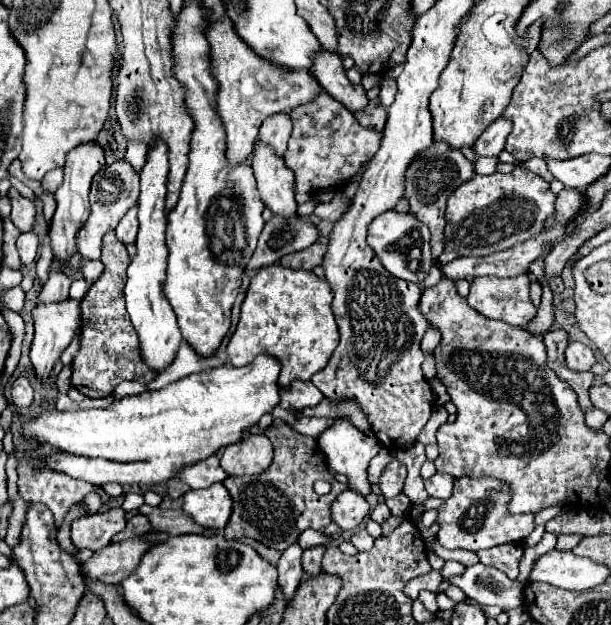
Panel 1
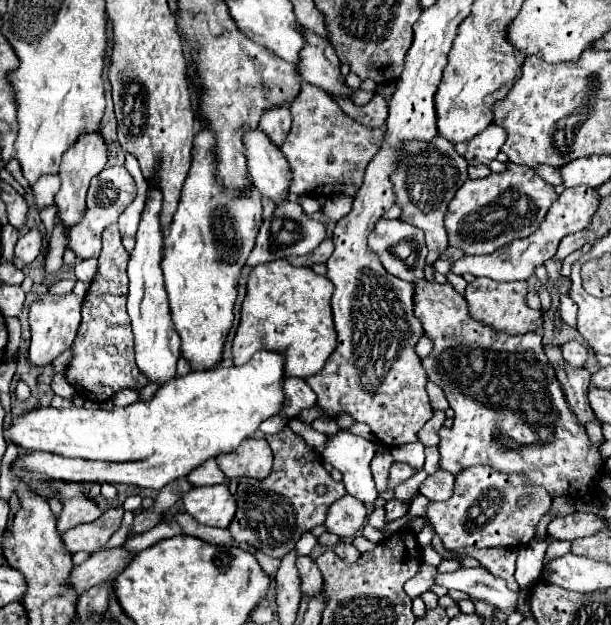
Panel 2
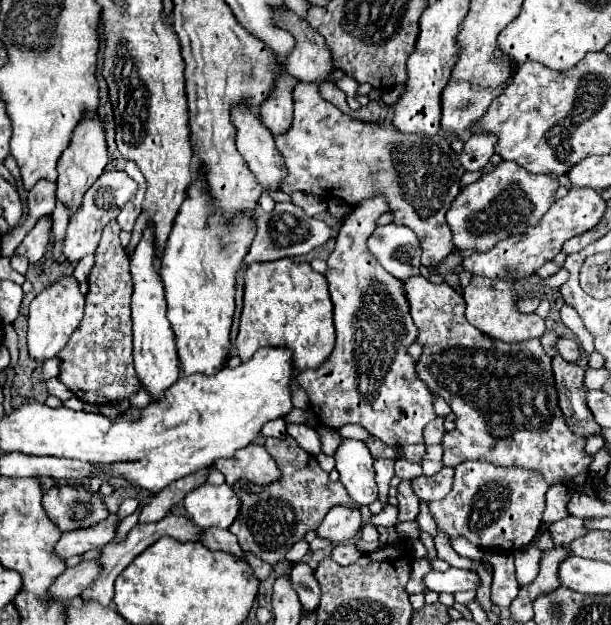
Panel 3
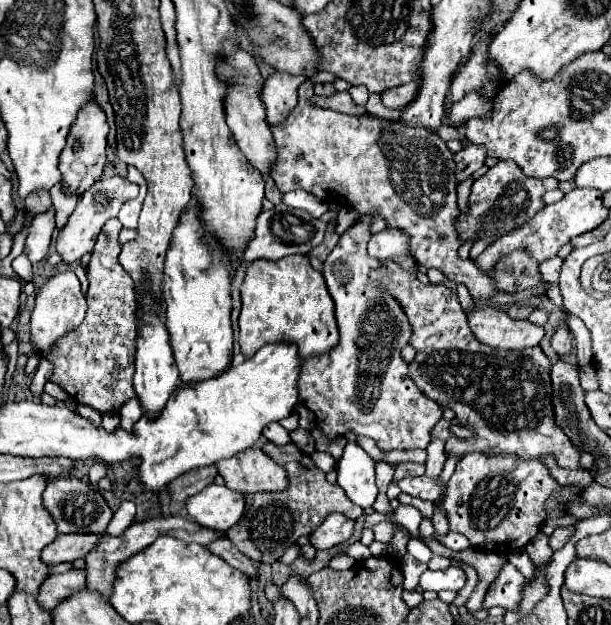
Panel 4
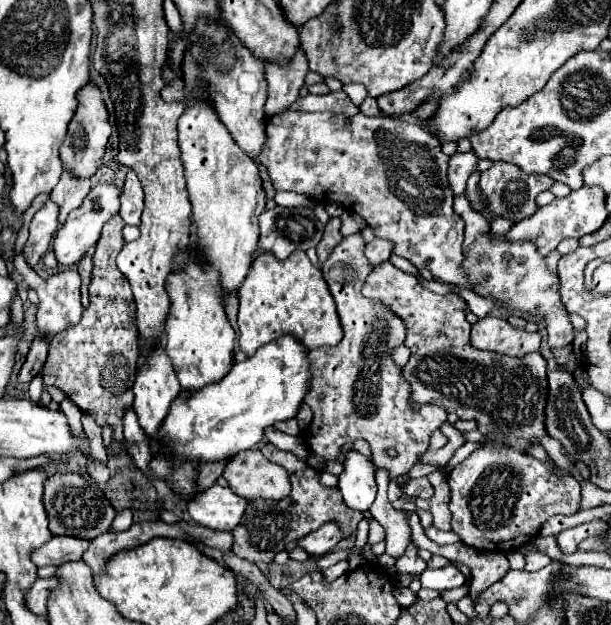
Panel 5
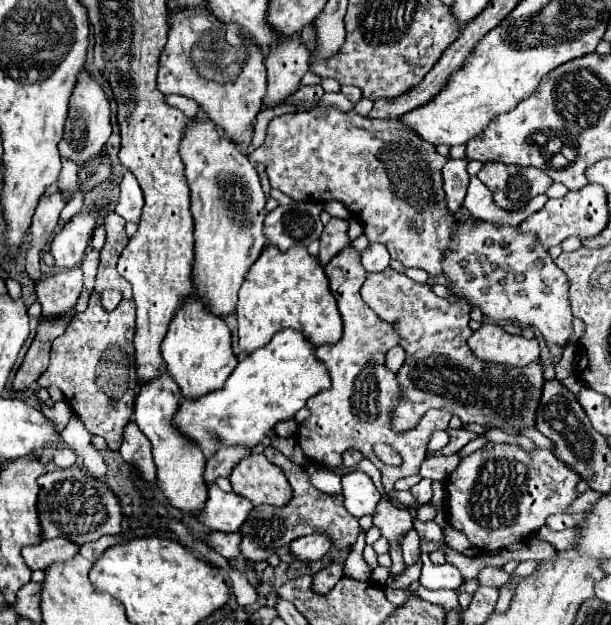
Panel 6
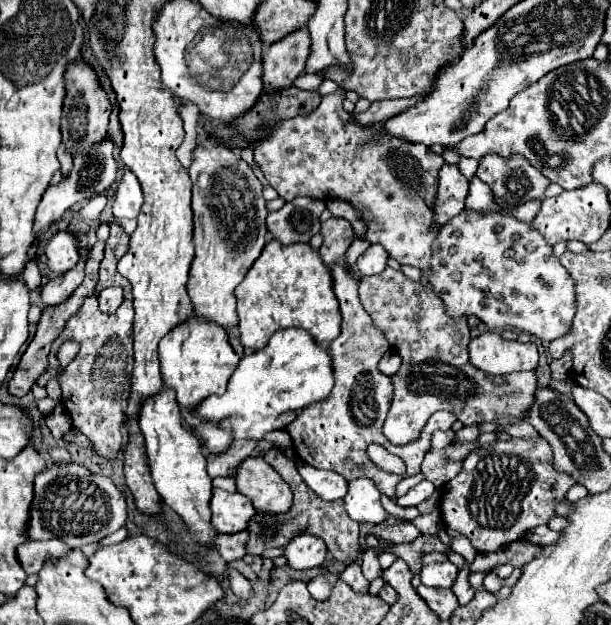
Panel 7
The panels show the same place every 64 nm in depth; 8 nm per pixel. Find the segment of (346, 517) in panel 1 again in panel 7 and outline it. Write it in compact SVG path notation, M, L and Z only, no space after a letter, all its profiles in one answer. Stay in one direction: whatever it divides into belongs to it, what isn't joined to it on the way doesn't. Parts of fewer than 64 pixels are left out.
M298 534L290 540L290 544L284 548L284 556L288 560L288 566L294 570L308 570L316 568L324 562L328 554L325 542L312 534Z

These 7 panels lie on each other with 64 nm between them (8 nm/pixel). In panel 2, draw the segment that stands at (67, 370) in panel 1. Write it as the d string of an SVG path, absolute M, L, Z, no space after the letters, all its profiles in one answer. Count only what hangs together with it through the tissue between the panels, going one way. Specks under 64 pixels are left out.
M64 372L54 374L54 378L52 378L52 392L58 394L58 396L62 396L62 398L72 398L76 394L74 386L70 386L66 382L66 374Z

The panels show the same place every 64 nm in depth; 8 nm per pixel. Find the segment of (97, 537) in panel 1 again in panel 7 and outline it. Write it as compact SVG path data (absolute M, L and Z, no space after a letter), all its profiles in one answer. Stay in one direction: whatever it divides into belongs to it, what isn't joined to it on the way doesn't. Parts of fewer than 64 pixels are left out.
M26 540L16 548L16 558L20 560L26 574L38 574L48 554L64 556L64 552L70 552L70 548L62 540L46 540L46 542Z

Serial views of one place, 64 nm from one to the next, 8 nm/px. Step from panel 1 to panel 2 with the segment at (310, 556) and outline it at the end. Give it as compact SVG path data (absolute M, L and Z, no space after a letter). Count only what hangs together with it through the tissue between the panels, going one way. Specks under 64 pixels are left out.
M300 556L296 560L298 576L300 576L300 590L302 596L314 598L322 592L322 580L320 580L320 570L316 568L316 562L310 556Z

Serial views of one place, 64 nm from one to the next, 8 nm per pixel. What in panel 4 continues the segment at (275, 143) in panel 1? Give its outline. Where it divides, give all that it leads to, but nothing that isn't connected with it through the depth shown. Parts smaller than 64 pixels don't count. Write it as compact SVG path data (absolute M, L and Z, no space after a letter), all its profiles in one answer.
M272 72L262 90L262 100L266 104L268 124L278 124L284 120L298 102L298 86L306 80L304 74L292 76L286 72Z

